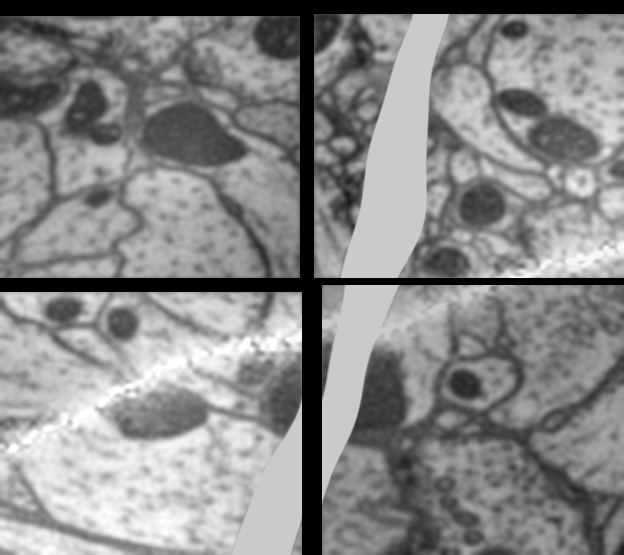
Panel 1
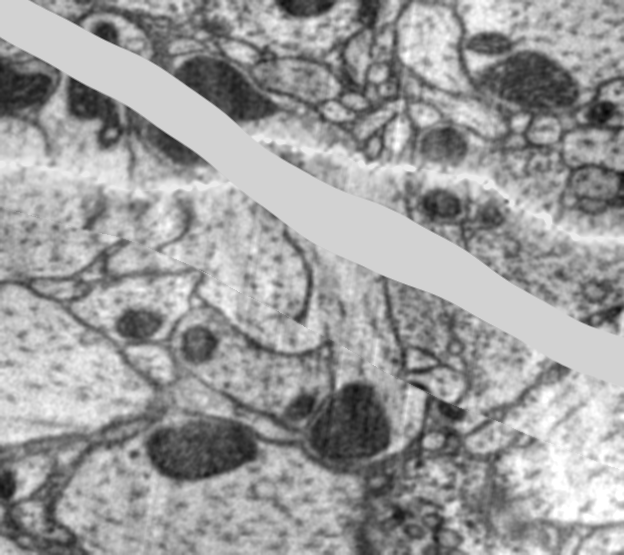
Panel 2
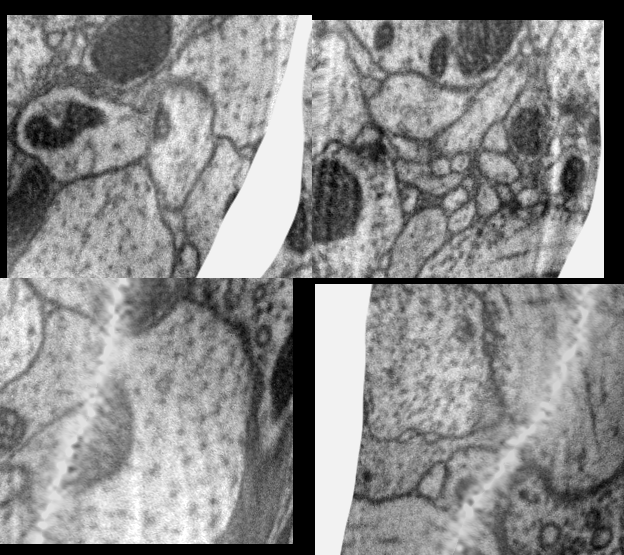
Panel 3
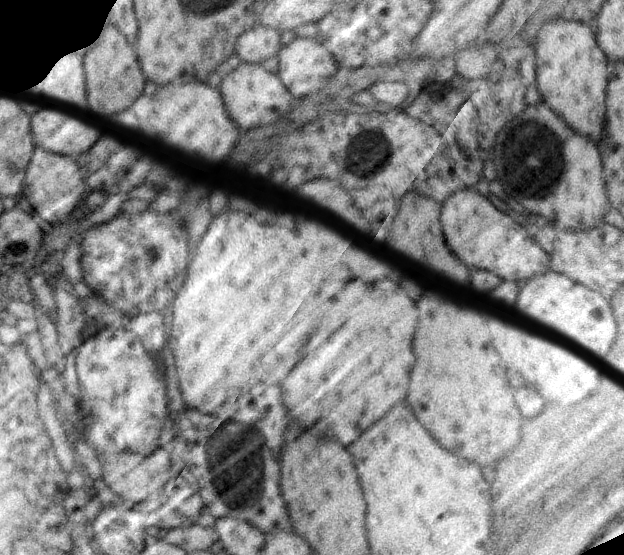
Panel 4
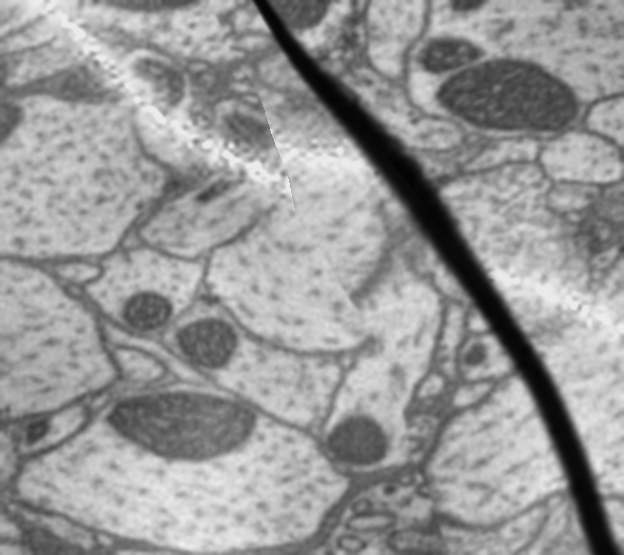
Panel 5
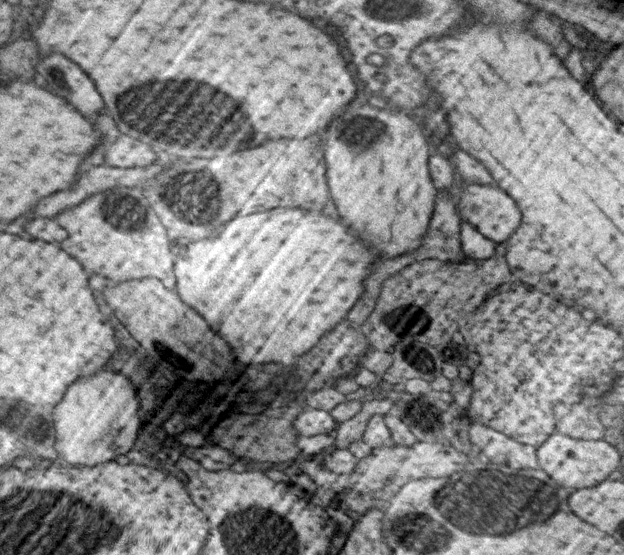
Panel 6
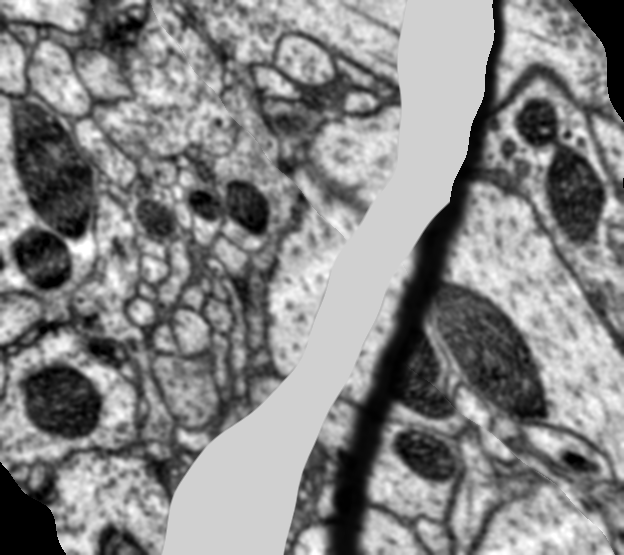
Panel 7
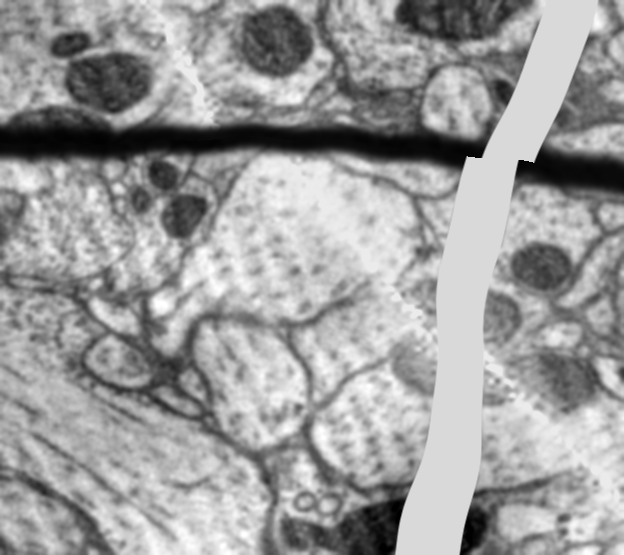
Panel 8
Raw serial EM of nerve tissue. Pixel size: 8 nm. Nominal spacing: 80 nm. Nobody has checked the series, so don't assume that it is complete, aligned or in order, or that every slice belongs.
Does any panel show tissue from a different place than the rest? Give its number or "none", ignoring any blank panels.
4

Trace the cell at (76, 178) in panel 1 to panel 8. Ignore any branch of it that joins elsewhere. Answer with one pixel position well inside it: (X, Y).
(454, 105)

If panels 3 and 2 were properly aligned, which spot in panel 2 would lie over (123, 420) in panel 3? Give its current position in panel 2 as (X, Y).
(213, 465)

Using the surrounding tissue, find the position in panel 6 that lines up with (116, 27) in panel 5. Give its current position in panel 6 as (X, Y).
(40, 469)

